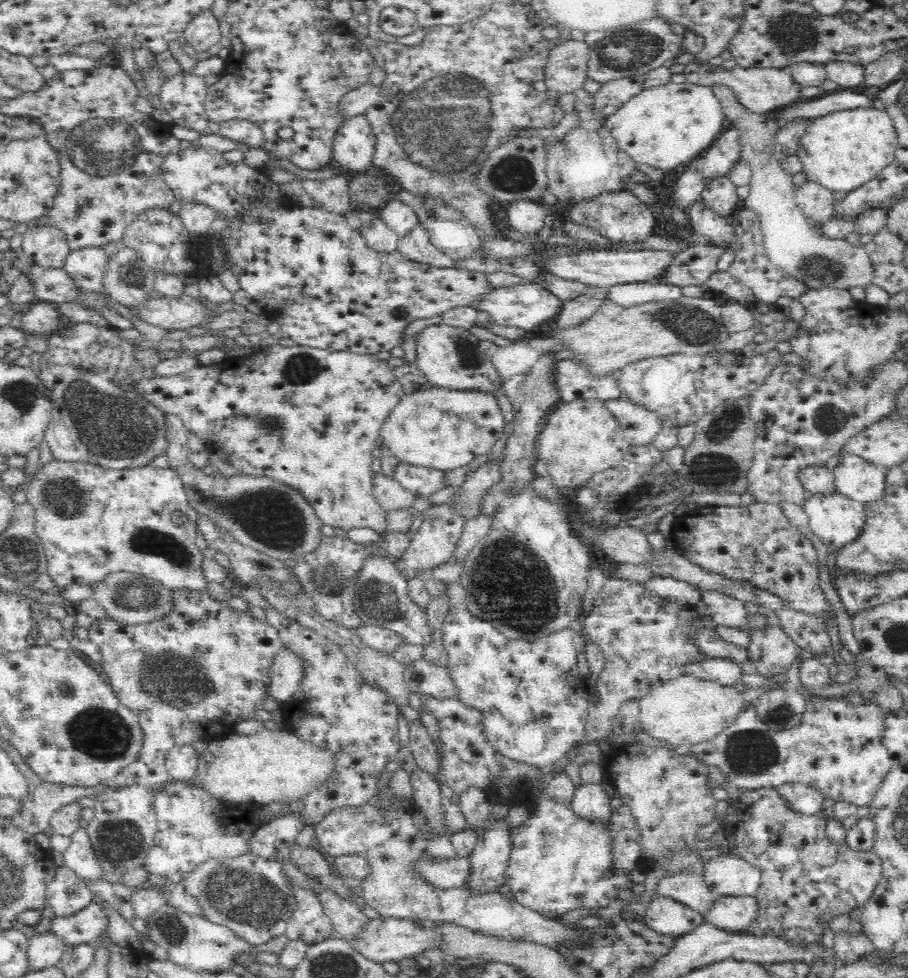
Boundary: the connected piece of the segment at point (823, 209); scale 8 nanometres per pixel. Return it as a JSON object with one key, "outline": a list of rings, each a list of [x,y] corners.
{"outline":[[[808,180],[795,186],[796,203],[812,221],[831,222],[834,219],[836,194],[820,183]]]}

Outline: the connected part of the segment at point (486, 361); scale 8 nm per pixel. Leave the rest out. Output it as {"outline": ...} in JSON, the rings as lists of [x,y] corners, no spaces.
{"outline":[[[443,322],[437,325],[431,323],[422,324],[422,331],[417,338],[417,365],[428,377],[431,386],[447,388],[448,390],[483,392],[483,394],[489,394],[489,396],[496,398],[496,401],[501,401],[501,404],[505,406],[502,391],[504,381],[491,363],[491,356],[499,347],[495,342],[480,340],[469,330],[452,328]]]}

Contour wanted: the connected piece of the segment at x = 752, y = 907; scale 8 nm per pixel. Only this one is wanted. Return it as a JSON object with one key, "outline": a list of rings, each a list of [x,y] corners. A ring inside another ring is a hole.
{"outline":[[[719,896],[705,922],[736,934],[746,932],[758,916],[759,906],[755,896]]]}

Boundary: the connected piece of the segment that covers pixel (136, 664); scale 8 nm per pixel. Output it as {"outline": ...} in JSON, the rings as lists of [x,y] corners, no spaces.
{"outline":[[[169,588],[169,596],[169,613],[148,622],[129,625],[108,616],[83,622],[83,632],[100,648],[102,670],[110,678],[108,682],[114,692],[118,692],[122,705],[136,714],[145,734],[138,756],[112,781],[106,782],[109,786],[141,784],[158,790],[169,781],[164,757],[173,744],[188,743],[208,748],[220,737],[232,733],[231,727],[236,722],[271,716],[271,706],[266,700],[268,668],[283,650],[277,630],[257,612],[226,606],[223,596],[216,590]]]}

